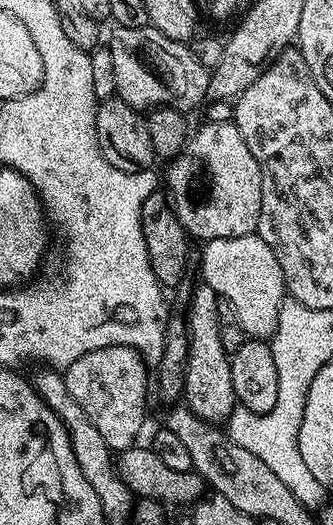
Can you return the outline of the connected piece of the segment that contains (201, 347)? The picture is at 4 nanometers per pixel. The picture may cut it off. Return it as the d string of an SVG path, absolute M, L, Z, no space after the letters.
M200 283L185 308L189 342L182 395L187 398L186 407L190 408L193 414L197 414L197 418L212 422L226 421L237 407L231 357L225 346L221 346L221 322L217 322L217 302L220 298L210 286Z

